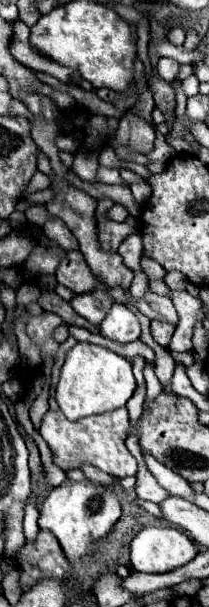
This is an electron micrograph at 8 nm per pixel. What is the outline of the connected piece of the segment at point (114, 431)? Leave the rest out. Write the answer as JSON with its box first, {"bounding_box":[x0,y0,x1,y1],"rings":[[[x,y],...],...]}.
{"bounding_box":[40,406,136,480],"rings":[[[122,406],[112,412],[88,416],[88,418],[76,420],[76,422],[70,422],[62,414],[62,410],[48,410],[44,414],[40,434],[46,440],[46,444],[50,446],[52,454],[54,454],[54,462],[62,470],[80,468],[82,464],[92,464],[92,466],[100,468],[102,472],[114,476],[116,480],[122,480],[126,476],[136,476],[136,458],[128,452],[128,448],[124,444],[128,430],[130,430],[128,410]]]}

